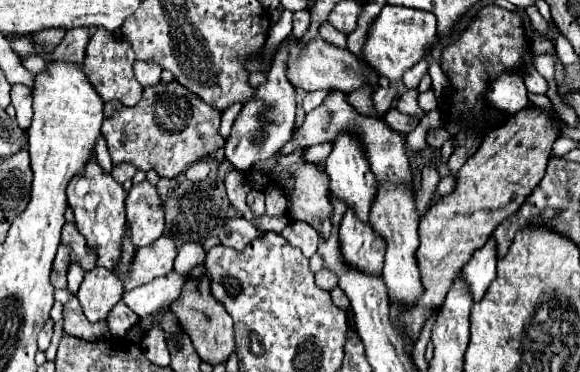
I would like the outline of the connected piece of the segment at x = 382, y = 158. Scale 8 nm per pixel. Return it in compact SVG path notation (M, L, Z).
M330 90L328 96L324 98L324 102L306 114L304 124L294 132L294 138L284 146L284 152L290 152L292 148L298 146L314 146L314 144L326 144L326 142L334 142L338 134L348 132L352 136L356 136L356 140L362 144L364 154L368 156L370 162L370 170L374 172L378 182L392 182L398 186L412 186L412 170L410 170L410 162L406 156L406 134L400 134L392 128L388 128L388 124L384 124L382 118L372 118L372 116L364 116L360 114L350 102L348 102L348 94L340 92L340 90Z

